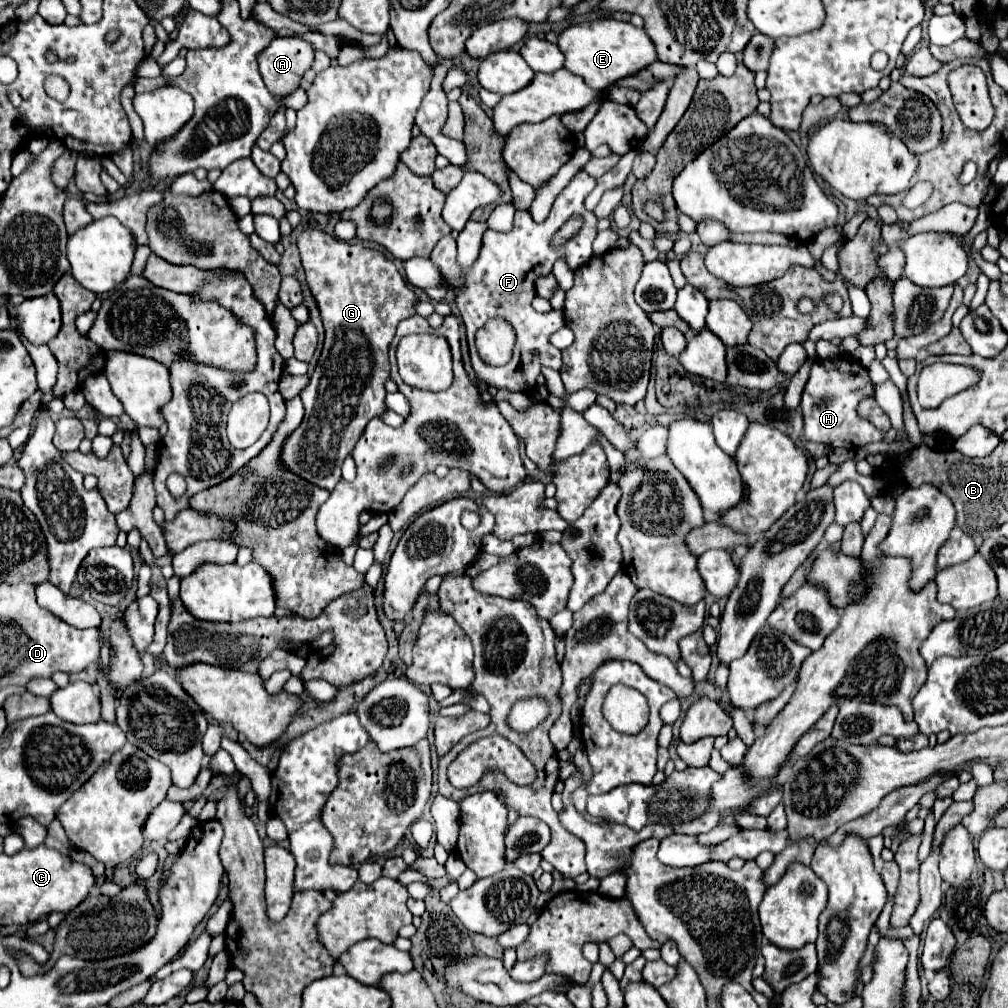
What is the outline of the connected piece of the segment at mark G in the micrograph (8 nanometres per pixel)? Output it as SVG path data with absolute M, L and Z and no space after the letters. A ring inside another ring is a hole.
M307 228L303 234L299 234L297 246L301 252L309 288L317 298L321 310L321 318L325 326L325 344L317 368L309 384L301 392L301 400L305 404L305 418L301 426L287 438L281 460L289 470L299 474L301 478L321 488L333 490L341 478L341 464L357 444L357 438L363 434L367 422L387 410L385 408L385 394L387 394L385 380L389 378L387 350L395 336L397 324L405 318L415 316L415 306L419 304L419 298L407 286L403 276L397 272L395 264L369 246L355 244L355 242L349 244L345 240L339 240L327 232L313 230L313 228ZM363 336L369 346L369 352L365 356L363 356Z

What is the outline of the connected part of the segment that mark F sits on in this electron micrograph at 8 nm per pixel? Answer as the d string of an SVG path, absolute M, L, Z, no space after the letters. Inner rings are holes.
M579 172L577 176L573 176L573 180L555 199L549 216L543 224L535 224L533 218L529 216L529 212L523 212L523 210L515 212L515 226L511 232L507 232L507 234L485 232L481 254L467 272L463 272L457 263L456 240L451 235L441 238L441 242L433 248L431 262L441 268L443 278L453 286L465 286L463 290L457 292L457 306L461 310L461 316L463 316L463 322L467 328L471 364L473 364L479 380L487 382L489 386L507 388L511 392L527 392L529 382L535 382L535 376L537 376L535 366L549 366L555 370L561 368L561 350L557 350L555 346L549 344L549 336L565 326L563 312L539 314L537 310L533 310L531 300L535 296L535 280L539 276L549 274L555 260L565 258L567 266L571 270L577 270L581 264L585 264L593 256L591 244L597 234L595 232L597 218L595 218L595 214L591 214L583 208L583 200L593 188L595 188L595 178L589 176L587 172ZM575 214L583 218L581 230L565 246L559 246L559 248L551 246L555 232ZM489 318L505 318L513 324L515 348L513 348L513 358L505 366L485 366L485 362L481 362L481 356L477 354L475 332ZM533 350L537 352L535 358L531 354Z

